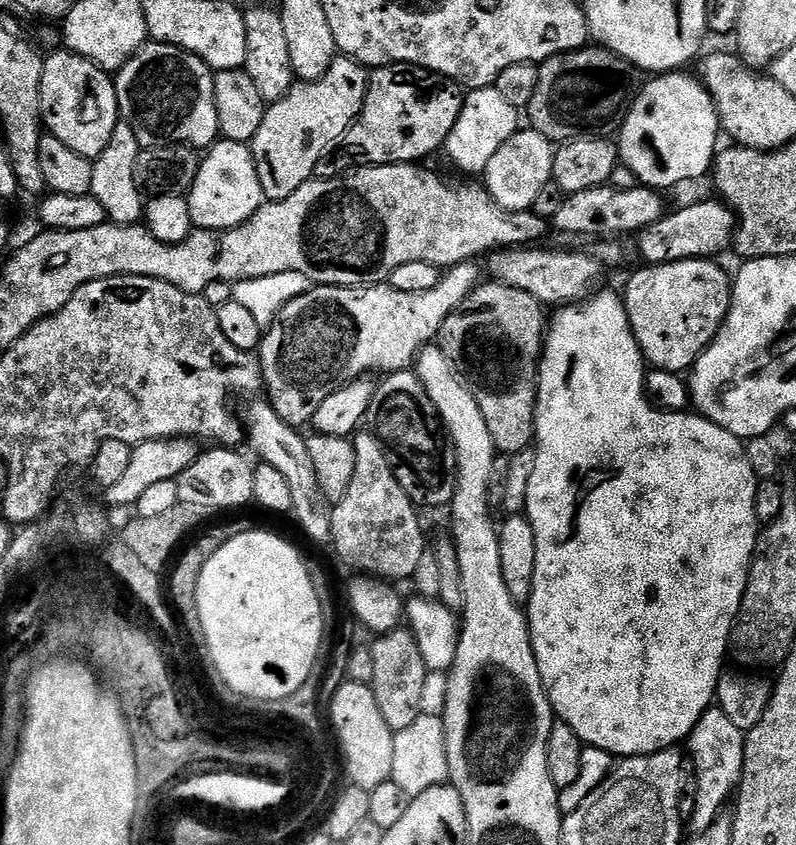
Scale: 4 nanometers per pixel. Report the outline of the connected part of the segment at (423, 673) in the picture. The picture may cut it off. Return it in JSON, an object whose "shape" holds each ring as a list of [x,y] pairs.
{"shape":[[[396,627],[373,640],[370,647],[374,654],[374,678],[370,687],[382,718],[386,718],[386,726],[395,734],[406,730],[422,714],[422,686],[426,686],[429,670],[414,634],[407,627]]]}

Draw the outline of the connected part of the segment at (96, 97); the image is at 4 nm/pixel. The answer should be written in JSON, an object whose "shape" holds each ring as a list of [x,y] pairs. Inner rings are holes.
{"shape":[[[59,50],[45,59],[42,70],[40,119],[47,135],[66,142],[74,154],[95,158],[106,150],[116,125],[121,123],[113,77],[77,52]]]}

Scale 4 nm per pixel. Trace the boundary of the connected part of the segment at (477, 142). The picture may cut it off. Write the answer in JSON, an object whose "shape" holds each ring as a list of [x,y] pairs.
{"shape":[[[495,86],[473,88],[465,95],[462,114],[458,114],[454,130],[450,130],[446,153],[462,171],[482,174],[490,158],[494,158],[494,154],[498,154],[498,150],[502,150],[502,146],[506,146],[506,142],[510,142],[512,135],[521,128],[521,109],[510,106],[510,102],[506,102],[504,95],[498,94]]]}

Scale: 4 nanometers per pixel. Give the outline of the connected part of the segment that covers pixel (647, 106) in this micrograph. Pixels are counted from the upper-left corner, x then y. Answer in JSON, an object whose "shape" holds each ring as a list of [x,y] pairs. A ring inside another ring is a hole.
{"shape":[[[677,70],[657,75],[641,87],[628,117],[624,119],[618,133],[620,149],[619,163],[625,164],[643,187],[665,190],[675,184],[684,184],[687,180],[696,180],[699,176],[709,175],[718,155],[716,139],[721,139],[722,129],[714,102],[707,88],[695,75],[687,76],[687,71]]]}

